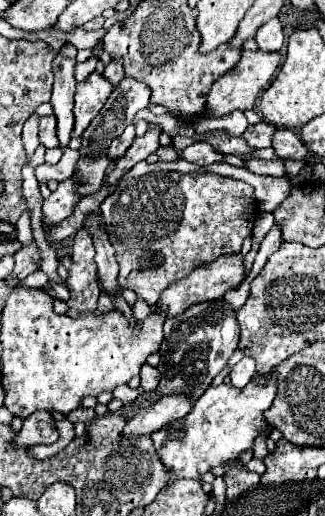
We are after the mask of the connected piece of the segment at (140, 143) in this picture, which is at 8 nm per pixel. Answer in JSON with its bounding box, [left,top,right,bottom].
[107,127,161,183]

